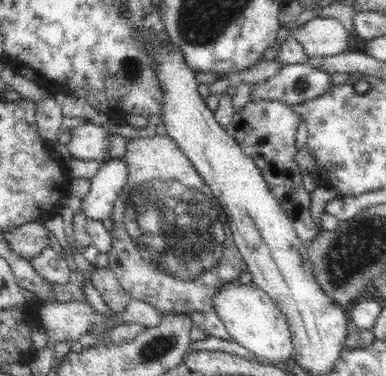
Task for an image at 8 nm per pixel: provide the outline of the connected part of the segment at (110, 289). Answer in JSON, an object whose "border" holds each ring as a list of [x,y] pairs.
{"border":[[[109,267],[95,268],[90,279],[95,289],[111,311],[123,311],[132,297],[121,287],[119,280]]]}

